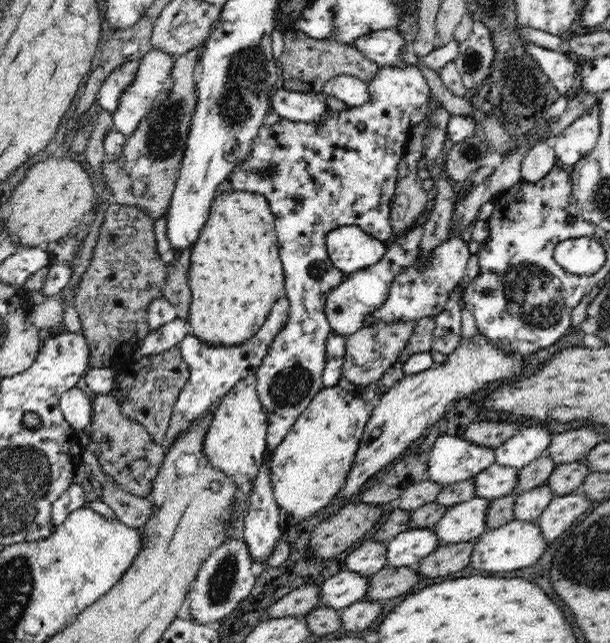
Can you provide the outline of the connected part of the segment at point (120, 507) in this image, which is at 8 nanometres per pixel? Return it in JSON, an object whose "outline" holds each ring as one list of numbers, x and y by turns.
{"outline":[[83,449,81,456,88,471,100,484,100,499,112,508,116,518,132,528,142,528,142,524,150,518,152,501,148,501,145,497,133,495,114,482,113,476,108,476,104,472,96,453]]}

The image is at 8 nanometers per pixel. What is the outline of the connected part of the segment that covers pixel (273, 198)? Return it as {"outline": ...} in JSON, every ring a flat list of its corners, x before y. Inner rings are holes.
{"outline":[[417,66,402,68,380,67,369,82,366,104,332,110,326,108,315,122,290,121,270,112,263,121,248,156,228,175,231,190,262,195,275,216,275,233,279,257,286,274,286,298,290,319,286,328,276,336,258,368,257,393,267,418,267,450,270,453,284,440,294,421,310,401,322,390,322,373,326,367,325,342,332,334,325,314,328,292,334,290,344,273,332,266,325,238,330,231,342,226,358,226,383,243,394,237,390,222,390,200,398,176,396,169,403,158,411,134,410,116,418,106,427,105,431,87]]}

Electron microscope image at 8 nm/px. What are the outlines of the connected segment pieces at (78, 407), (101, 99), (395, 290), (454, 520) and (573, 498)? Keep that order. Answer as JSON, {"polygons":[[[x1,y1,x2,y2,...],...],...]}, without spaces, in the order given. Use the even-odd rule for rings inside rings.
{"polygons":[[[83,386,72,387,62,393,59,407,70,426,76,432,82,431,91,423,93,395]],[[130,61,114,69,101,86,97,94,98,104,104,110,110,112,110,114,113,114,118,108,122,94,134,82,139,69,139,63,140,61]],[[450,234,446,243,433,250,431,265,418,269,416,262,394,279,384,306,374,316,365,320,366,325,374,325,378,320,387,320,390,323,390,320,418,320,440,314,446,307,450,292,462,280,470,257,469,247,462,238,452,237]],[[474,497,447,509,432,528,440,545,474,541,486,531,488,499]],[[572,492,566,496,553,497,535,521,540,527,544,543,550,544,562,532,566,532,588,508,591,503,584,495]]]}

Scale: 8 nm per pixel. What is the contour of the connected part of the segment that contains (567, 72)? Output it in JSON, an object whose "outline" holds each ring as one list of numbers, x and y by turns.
{"outline":[[534,43,527,46,527,52,534,57,560,94,566,96,568,90,572,90,579,65,579,61,574,56,567,56,562,51,557,52]]}

